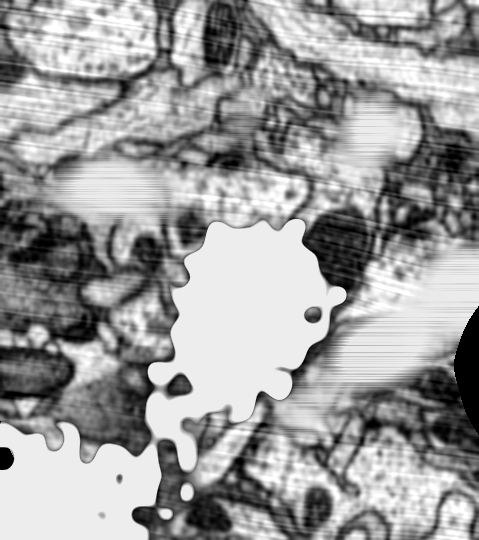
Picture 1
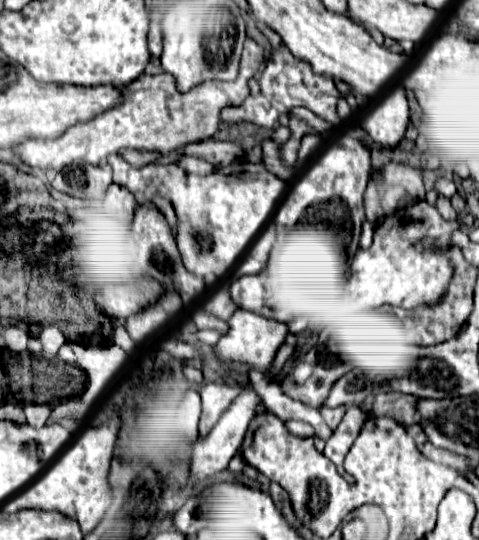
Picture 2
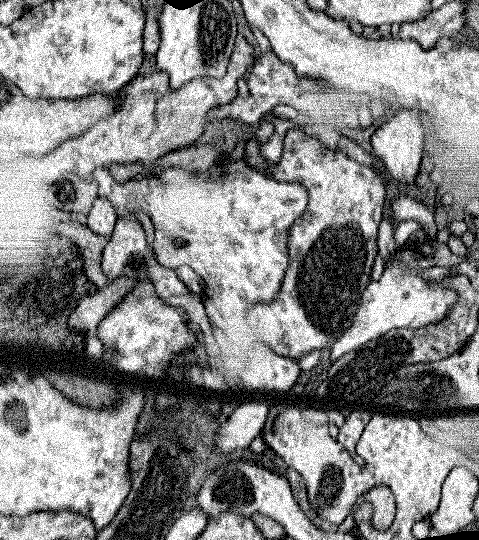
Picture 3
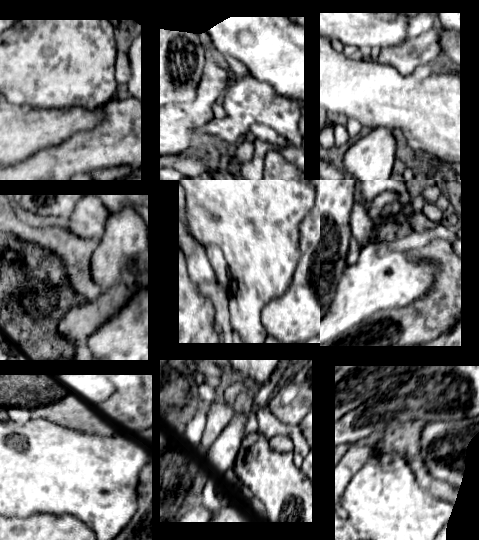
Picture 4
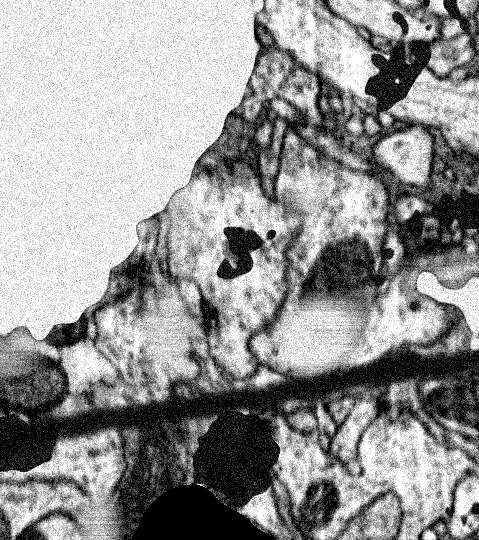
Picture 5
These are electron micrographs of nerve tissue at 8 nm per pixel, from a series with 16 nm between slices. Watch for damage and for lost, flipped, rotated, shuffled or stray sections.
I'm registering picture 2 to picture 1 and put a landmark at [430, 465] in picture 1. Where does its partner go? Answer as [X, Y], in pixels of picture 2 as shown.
[430, 460]

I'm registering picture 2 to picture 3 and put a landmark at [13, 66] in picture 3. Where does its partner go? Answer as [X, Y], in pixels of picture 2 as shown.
[23, 48]

